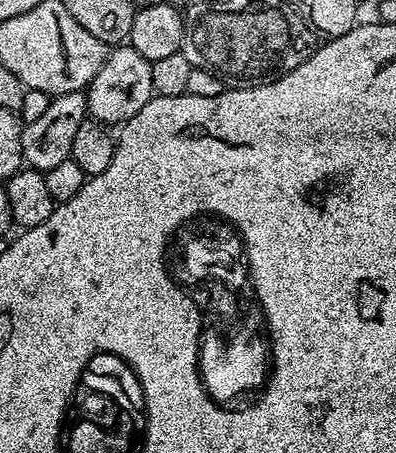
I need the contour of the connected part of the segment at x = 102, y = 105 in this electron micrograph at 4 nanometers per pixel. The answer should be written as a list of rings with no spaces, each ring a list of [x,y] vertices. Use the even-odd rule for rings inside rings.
[[[114,46],[107,51],[104,66],[85,89],[86,110],[99,124],[121,126],[131,120],[156,95],[152,82],[152,61],[135,48]]]

